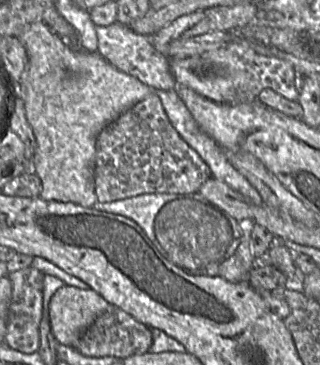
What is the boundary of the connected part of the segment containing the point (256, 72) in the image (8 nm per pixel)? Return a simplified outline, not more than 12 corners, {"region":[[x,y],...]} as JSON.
{"region":[[244,37],[168,58],[178,86],[219,103],[271,89],[297,101],[301,74]]}

